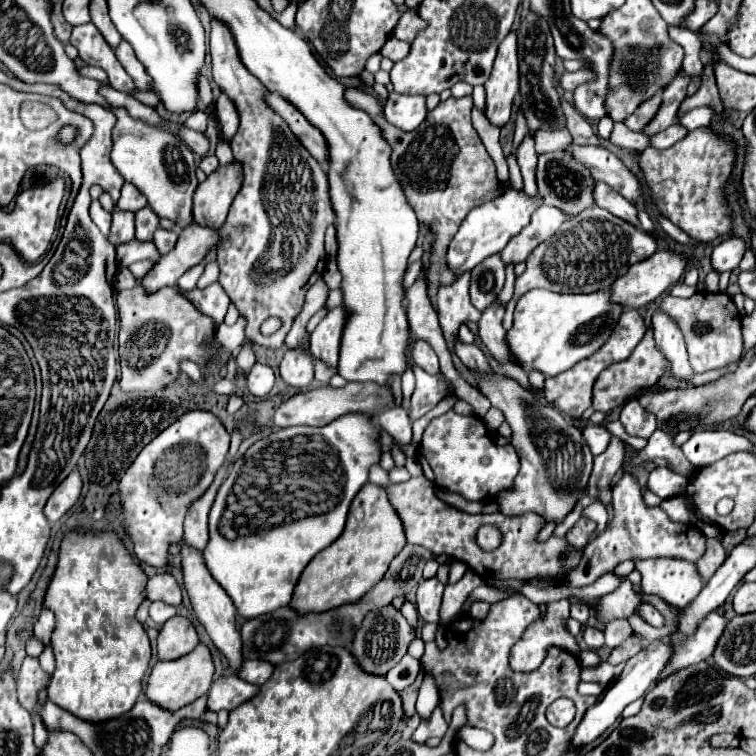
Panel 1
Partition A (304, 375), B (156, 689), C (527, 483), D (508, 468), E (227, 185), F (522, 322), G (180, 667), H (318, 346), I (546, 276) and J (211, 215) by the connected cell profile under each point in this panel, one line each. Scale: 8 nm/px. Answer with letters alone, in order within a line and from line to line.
A
B G
C
D
E J
F
H
I

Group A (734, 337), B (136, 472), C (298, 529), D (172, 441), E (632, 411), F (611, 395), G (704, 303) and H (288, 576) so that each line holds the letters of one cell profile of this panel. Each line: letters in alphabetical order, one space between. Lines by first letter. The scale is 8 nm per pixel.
A G
B D
C H
E
F

